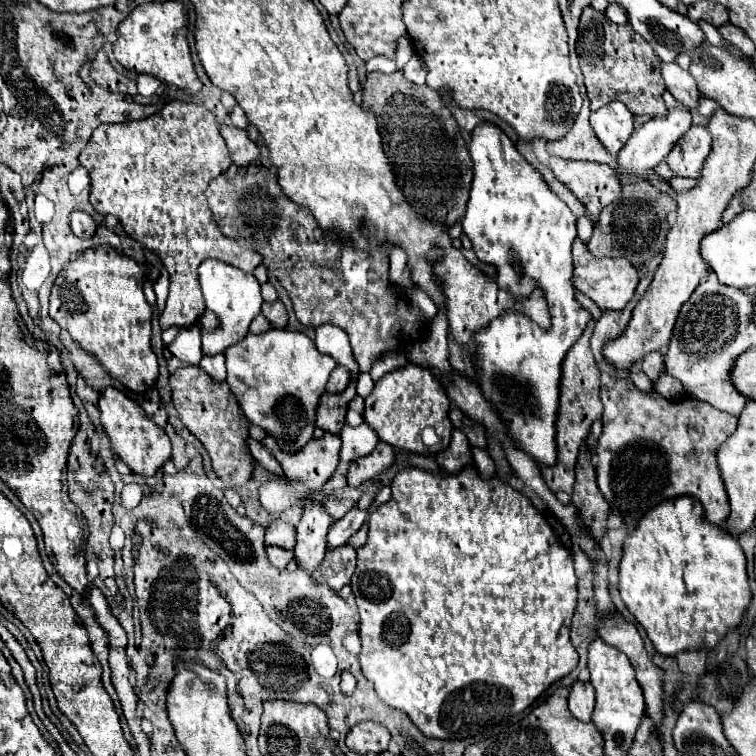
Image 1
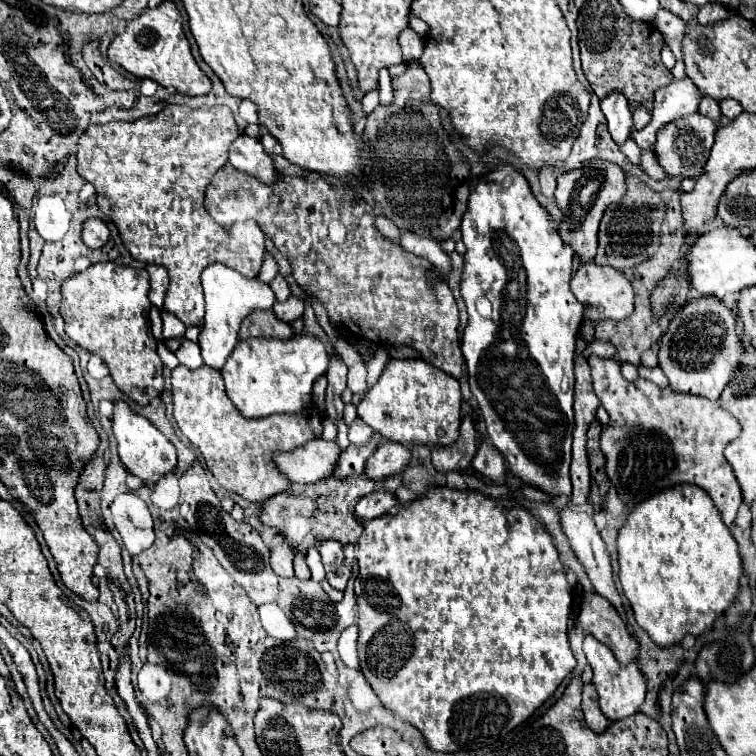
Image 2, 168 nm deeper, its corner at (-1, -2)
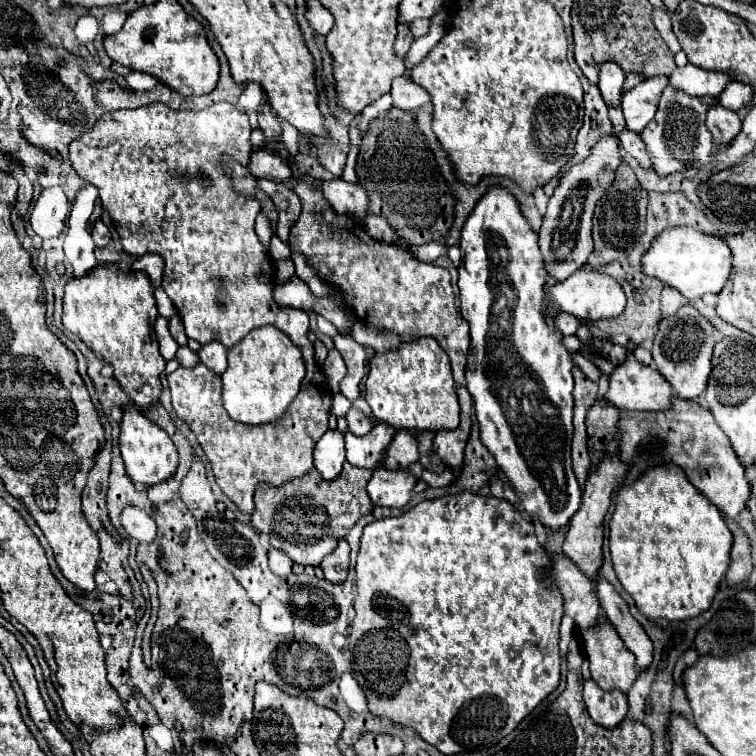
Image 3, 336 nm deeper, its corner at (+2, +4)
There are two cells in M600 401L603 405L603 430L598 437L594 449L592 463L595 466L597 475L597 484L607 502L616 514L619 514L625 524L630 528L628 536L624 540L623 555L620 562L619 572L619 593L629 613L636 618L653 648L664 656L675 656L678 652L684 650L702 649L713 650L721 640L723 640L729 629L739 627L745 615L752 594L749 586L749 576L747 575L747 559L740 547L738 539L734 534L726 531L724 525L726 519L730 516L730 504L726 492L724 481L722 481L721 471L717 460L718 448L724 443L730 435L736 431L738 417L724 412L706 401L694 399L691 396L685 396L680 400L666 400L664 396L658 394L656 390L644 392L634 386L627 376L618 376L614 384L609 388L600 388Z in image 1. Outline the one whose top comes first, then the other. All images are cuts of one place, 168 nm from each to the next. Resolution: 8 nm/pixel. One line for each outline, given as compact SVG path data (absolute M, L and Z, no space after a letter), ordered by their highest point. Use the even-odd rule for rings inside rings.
M618 376L609 388L600 388L603 405L603 430L594 449L597 484L607 502L619 514L628 528L636 527L639 517L662 501L691 496L704 508L711 524L724 526L730 516L730 504L717 460L718 448L736 431L738 417L724 412L706 401L685 396L680 400L666 400L656 390L644 392L634 386L627 376Z
M682 496L679 498L672 498L671 500L662 501L661 504L651 507L639 517L636 527L630 528L628 536L626 536L623 543L623 555L620 562L619 572L619 593L624 604L627 606L629 613L636 618L649 640L653 644L653 648L664 656L675 656L678 652L684 650L702 649L708 651L713 650L721 640L723 640L729 629L739 627L745 615L750 601L752 601L752 594L749 586L749 576L747 575L747 559L740 547L738 539L734 534L726 531L724 526L711 524L707 519L704 508L699 500L691 496Z

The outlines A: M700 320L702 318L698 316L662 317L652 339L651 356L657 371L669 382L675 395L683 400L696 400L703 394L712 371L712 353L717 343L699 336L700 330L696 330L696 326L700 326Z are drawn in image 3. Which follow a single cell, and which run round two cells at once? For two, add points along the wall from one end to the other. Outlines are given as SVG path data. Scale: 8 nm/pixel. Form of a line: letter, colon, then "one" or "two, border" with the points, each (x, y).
A: one

